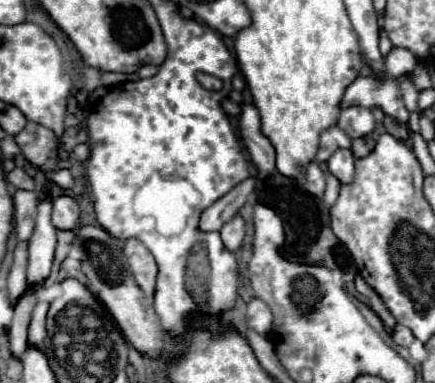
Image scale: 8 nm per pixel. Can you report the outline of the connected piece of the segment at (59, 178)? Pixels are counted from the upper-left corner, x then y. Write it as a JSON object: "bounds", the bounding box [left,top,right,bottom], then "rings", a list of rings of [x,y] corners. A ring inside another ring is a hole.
{"bounds":[51,169,73,189],"rings":[[[59,169],[59,171],[51,173],[51,179],[53,179],[53,181],[55,181],[59,187],[63,187],[63,189],[73,187],[73,179],[71,179],[69,169]]]}

